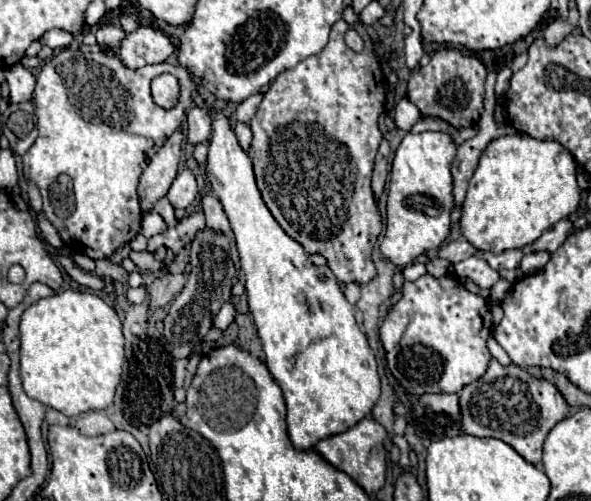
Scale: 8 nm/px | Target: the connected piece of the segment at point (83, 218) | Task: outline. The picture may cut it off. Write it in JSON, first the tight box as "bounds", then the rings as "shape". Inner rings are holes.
{"bounds":[22,27,198,259],"shape":[[[100,27],[98,29],[98,45],[100,47],[104,47],[104,51],[90,51],[90,53],[84,53],[82,55],[82,51],[78,51],[78,49],[64,49],[64,51],[60,51],[52,61],[48,61],[44,67],[42,67],[42,71],[40,71],[40,75],[38,75],[38,83],[36,83],[36,93],[34,93],[34,101],[36,101],[36,111],[34,111],[34,117],[36,117],[36,127],[38,127],[38,139],[34,141],[34,145],[28,149],[28,153],[22,157],[22,167],[24,167],[24,175],[26,175],[26,179],[30,179],[30,181],[34,181],[36,185],[38,185],[38,191],[40,191],[40,195],[42,195],[42,211],[44,211],[44,215],[46,215],[46,219],[56,227],[56,231],[58,231],[58,235],[62,237],[62,241],[64,241],[64,245],[66,247],[70,247],[70,249],[74,249],[74,251],[82,251],[84,255],[88,255],[90,259],[106,259],[106,257],[110,257],[116,249],[120,249],[122,245],[126,245],[126,243],[130,243],[138,233],[140,233],[140,223],[142,223],[142,209],[140,209],[140,203],[138,203],[138,195],[136,195],[136,187],[138,187],[138,177],[140,177],[140,173],[144,171],[144,165],[146,165],[146,149],[148,147],[154,147],[154,145],[164,145],[166,143],[166,139],[182,125],[182,119],[186,117],[186,109],[192,105],[192,101],[198,97],[198,83],[192,79],[192,73],[190,73],[190,69],[186,69],[186,67],[182,67],[182,65],[172,65],[172,63],[156,63],[156,65],[146,65],[146,67],[140,67],[140,69],[128,69],[118,57],[116,57],[116,53],[112,51],[114,47],[118,47],[120,43],[122,43],[122,39],[126,37],[126,31],[120,27]],[[60,73],[76,73],[76,105],[70,101],[70,97],[68,97],[68,87],[66,87],[66,83],[64,83],[64,79],[60,77]],[[160,73],[174,73],[174,75],[178,75],[178,79],[180,79],[180,87],[182,87],[182,93],[180,93],[180,101],[178,101],[178,105],[176,107],[172,107],[172,109],[162,109],[162,107],[158,107],[156,103],[154,103],[154,99],[152,99],[152,93],[150,93],[150,81],[156,77],[156,75],[160,75]]]}

